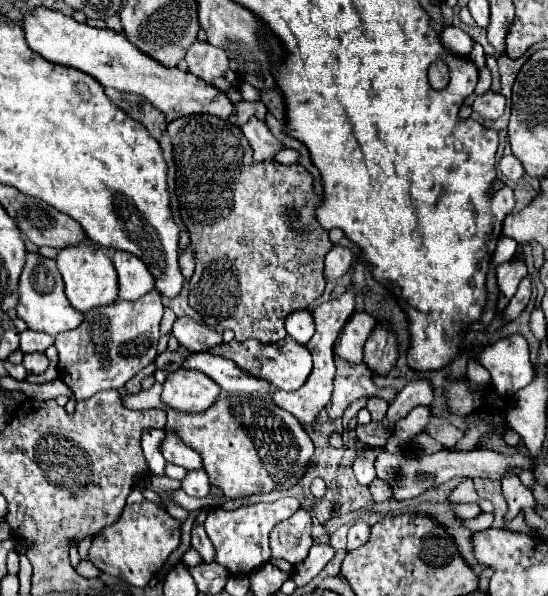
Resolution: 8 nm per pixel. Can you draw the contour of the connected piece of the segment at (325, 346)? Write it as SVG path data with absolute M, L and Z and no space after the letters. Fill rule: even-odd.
M349 286L339 298L321 302L319 306L313 308L313 318L315 318L315 336L309 340L307 350L313 356L313 372L307 378L307 382L295 390L295 392L281 392L275 390L269 394L269 398L283 410L291 412L301 424L315 424L319 412L327 406L329 396L333 392L333 376L335 376L335 364L333 364L333 344L337 340L339 330L343 324L349 320L349 316L355 312L355 286Z

